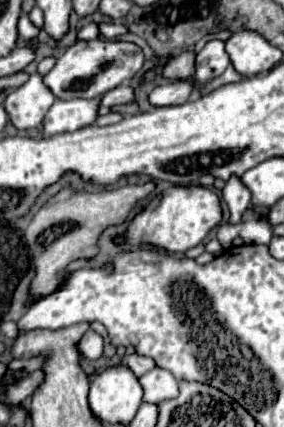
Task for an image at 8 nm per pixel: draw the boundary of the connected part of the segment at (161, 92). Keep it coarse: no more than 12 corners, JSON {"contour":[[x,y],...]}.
{"contour":[[170,81],[150,93],[150,105],[172,107],[190,99],[190,81]]}

